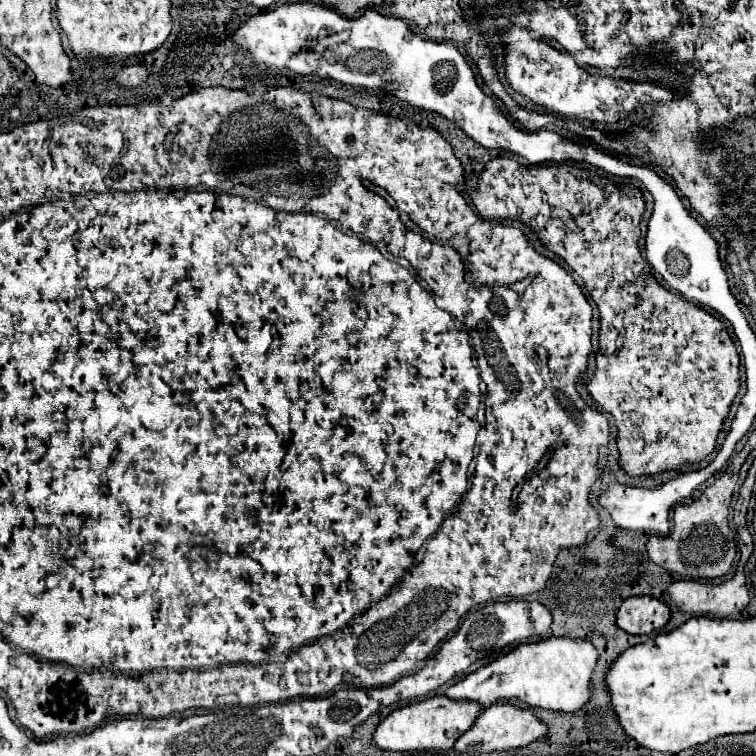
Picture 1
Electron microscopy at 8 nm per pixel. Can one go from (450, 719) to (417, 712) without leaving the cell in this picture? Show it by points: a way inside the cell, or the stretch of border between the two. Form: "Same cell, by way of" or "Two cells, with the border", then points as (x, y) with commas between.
Same cell, by way of (440, 716)

